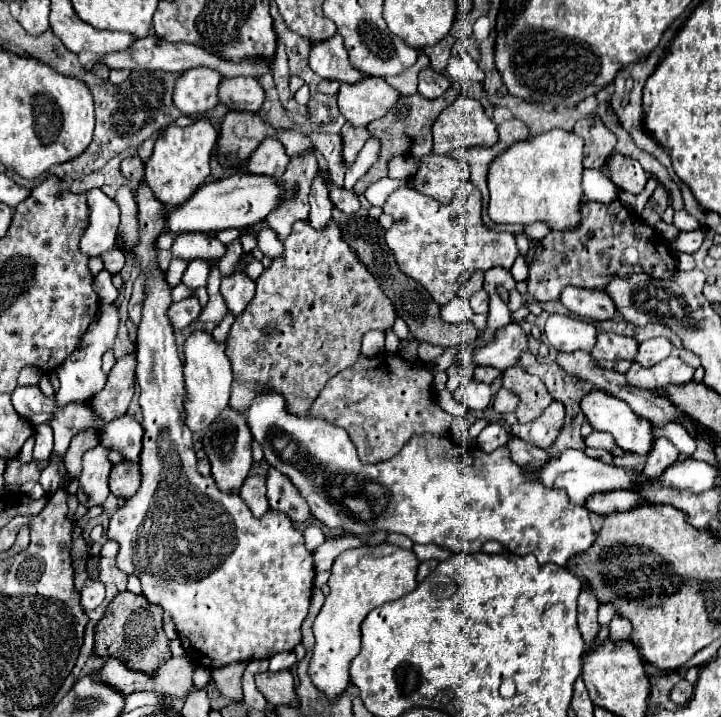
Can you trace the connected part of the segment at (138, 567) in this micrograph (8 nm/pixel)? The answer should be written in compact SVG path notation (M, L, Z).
M141 182L139 192L137 192L137 204L139 204L139 222L141 222L141 236L139 236L139 246L135 246L135 260L139 262L141 272L147 274L147 300L143 304L143 320L139 324L139 336L137 336L137 380L141 386L141 408L143 408L143 448L141 448L141 486L135 492L135 496L131 496L129 500L123 502L123 508L119 508L107 526L107 538L119 544L119 552L117 552L117 568L121 568L121 572L125 574L135 574L141 580L143 586L143 594L147 596L147 600L151 604L161 606L165 612L171 614L173 622L177 624L177 632L179 638L183 642L183 648L187 652L187 656L203 666L203 668L221 668L233 662L251 662L251 660L263 660L263 658L271 658L277 652L283 650L293 650L299 642L301 642L301 624L309 612L309 598L311 598L311 590L313 590L313 578L315 578L315 566L313 566L313 554L305 548L303 544L303 532L295 528L295 524L289 520L289 516L285 516L283 512L277 510L269 510L263 518L255 518L251 514L251 510L247 508L247 504L241 500L239 494L225 494L217 488L213 478L203 478L197 472L197 456L193 450L193 436L191 430L185 424L185 378L183 378L183 362L179 358L177 346L175 346L175 336L173 336L173 326L167 318L167 308L171 304L171 292L169 286L165 282L163 272L157 266L157 250L153 246L153 242L157 240L157 236L163 232L165 228L165 206L159 204L159 200L153 198L151 190L147 188L145 182Z

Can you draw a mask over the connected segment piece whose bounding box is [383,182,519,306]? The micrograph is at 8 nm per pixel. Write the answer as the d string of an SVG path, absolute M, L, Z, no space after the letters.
M471 182L463 184L449 204L441 204L405 184L387 198L383 212L393 216L393 226L385 232L385 242L401 272L417 280L441 306L451 302L477 270L487 272L495 266L509 270L519 254L513 234L493 232L483 226L481 192Z

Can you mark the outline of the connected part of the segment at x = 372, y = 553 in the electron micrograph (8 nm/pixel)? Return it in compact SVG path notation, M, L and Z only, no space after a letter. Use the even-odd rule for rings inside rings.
M391 544L381 546L361 546L345 550L333 564L329 576L329 596L313 624L315 648L309 660L309 676L313 684L327 696L335 700L349 688L349 662L359 654L361 648L361 622L365 616L385 602L403 598L417 588L417 566L419 560L411 550L397 548Z

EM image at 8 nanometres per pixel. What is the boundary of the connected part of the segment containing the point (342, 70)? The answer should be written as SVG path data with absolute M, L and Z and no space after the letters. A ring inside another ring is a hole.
M337 32L335 36L331 36L329 40L323 40L323 42L311 42L311 50L309 50L309 68L319 74L321 78L329 78L329 80L339 80L339 82L347 82L347 84L357 84L361 78L367 78L367 76L361 76L353 64L349 64L349 56L345 52L345 44L341 40L341 34Z

